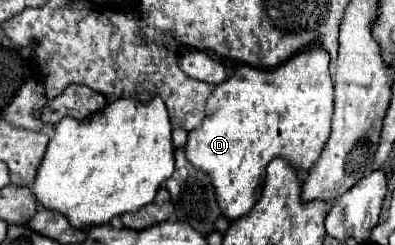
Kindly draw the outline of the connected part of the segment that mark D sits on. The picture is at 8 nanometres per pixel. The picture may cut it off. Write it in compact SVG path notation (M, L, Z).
M313 44L273 70L237 66L225 82L215 86L211 98L207 100L207 116L203 126L189 132L185 150L189 162L209 174L215 186L217 202L221 204L221 210L227 218L235 220L255 206L263 190L265 168L275 156L287 158L299 172L307 172L317 162L329 138L329 124L333 114L333 80L329 62L329 52L323 46Z

